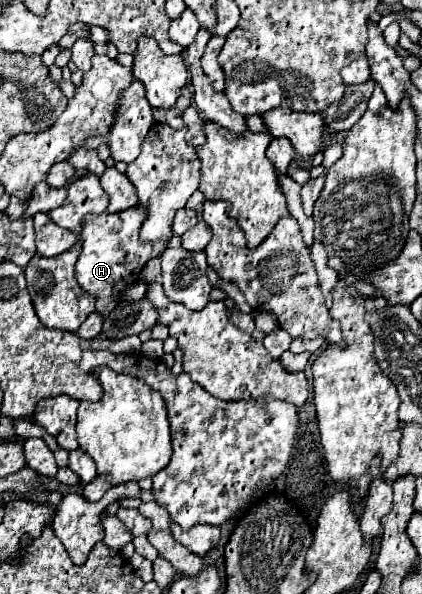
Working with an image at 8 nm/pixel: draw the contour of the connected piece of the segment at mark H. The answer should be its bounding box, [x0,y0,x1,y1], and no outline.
[76,206,168,316]

